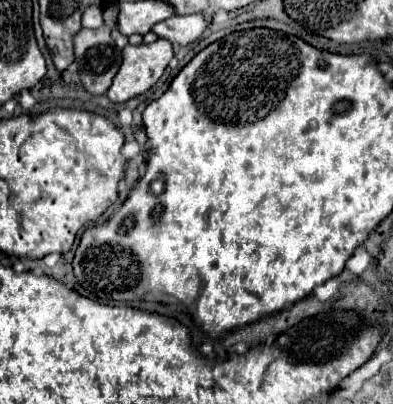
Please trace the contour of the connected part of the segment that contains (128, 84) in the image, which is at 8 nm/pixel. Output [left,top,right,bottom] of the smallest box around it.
[107,38,173,102]

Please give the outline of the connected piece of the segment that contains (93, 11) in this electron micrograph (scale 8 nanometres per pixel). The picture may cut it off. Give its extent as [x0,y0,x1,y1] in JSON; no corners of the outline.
[83,6,103,30]

